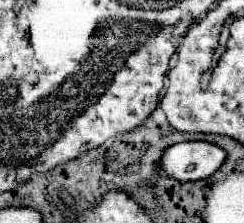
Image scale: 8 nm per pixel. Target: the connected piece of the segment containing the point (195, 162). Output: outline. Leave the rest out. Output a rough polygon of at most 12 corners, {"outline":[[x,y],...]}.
{"outline":[[212,142],[170,146],[160,168],[188,182],[212,176],[226,150]]}

